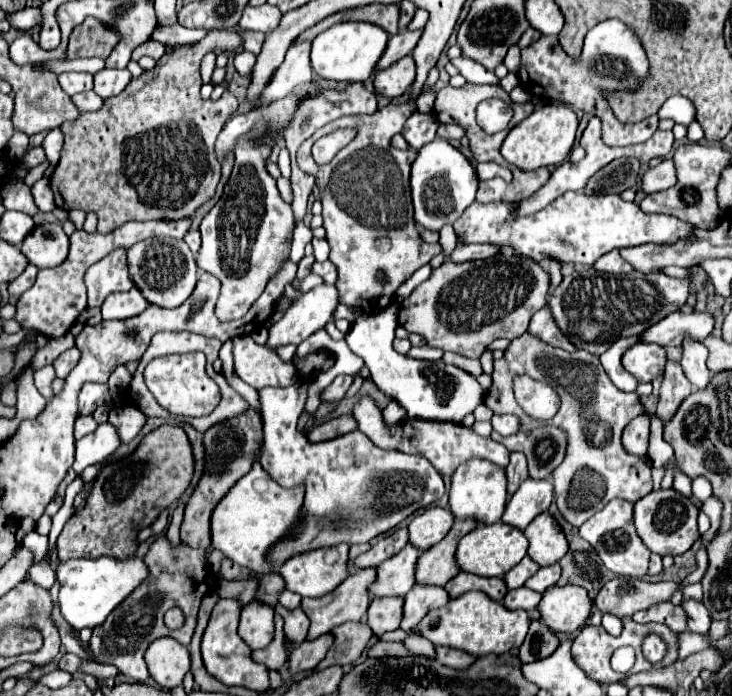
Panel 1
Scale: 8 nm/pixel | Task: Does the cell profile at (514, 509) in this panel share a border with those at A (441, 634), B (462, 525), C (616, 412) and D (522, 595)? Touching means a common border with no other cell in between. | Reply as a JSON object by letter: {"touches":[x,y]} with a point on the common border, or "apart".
{"A":"apart","B":"apart","C":{"touches":[553,489]},"D":"apart"}

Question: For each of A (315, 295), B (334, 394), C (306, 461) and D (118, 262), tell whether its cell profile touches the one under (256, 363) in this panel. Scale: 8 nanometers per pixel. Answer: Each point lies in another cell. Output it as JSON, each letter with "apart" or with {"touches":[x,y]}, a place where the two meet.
{"A":{"touches":[269,347]},"B":"apart","C":{"touches":[279,386]},"D":"apart"}

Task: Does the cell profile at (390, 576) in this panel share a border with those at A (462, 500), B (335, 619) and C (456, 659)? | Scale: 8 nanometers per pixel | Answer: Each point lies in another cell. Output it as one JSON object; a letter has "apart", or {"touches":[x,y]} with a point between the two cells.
{"A":"apart","B":{"touches":[371,583]},"C":"apart"}

